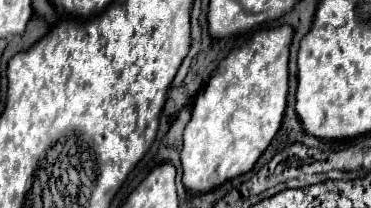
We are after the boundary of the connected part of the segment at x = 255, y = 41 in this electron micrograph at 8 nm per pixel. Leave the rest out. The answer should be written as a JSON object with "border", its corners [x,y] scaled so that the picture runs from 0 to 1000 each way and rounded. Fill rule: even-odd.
{"border":[[[749,125],[690,154],[658,221],[631,231],[577,337],[550,433],[523,481],[518,567],[496,625],[496,712],[491,712],[491,885],[512,923],[561,923],[620,856],[636,856],[668,827],[706,731],[733,683],[749,635],[771,519],[776,452],[776,260],[787,202],[787,125]]]}

